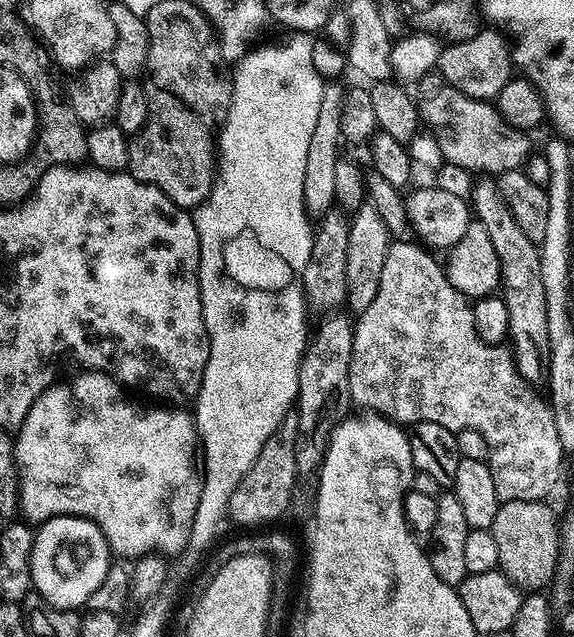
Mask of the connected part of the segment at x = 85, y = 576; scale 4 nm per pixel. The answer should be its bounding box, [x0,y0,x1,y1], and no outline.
[31,517,113,610]

